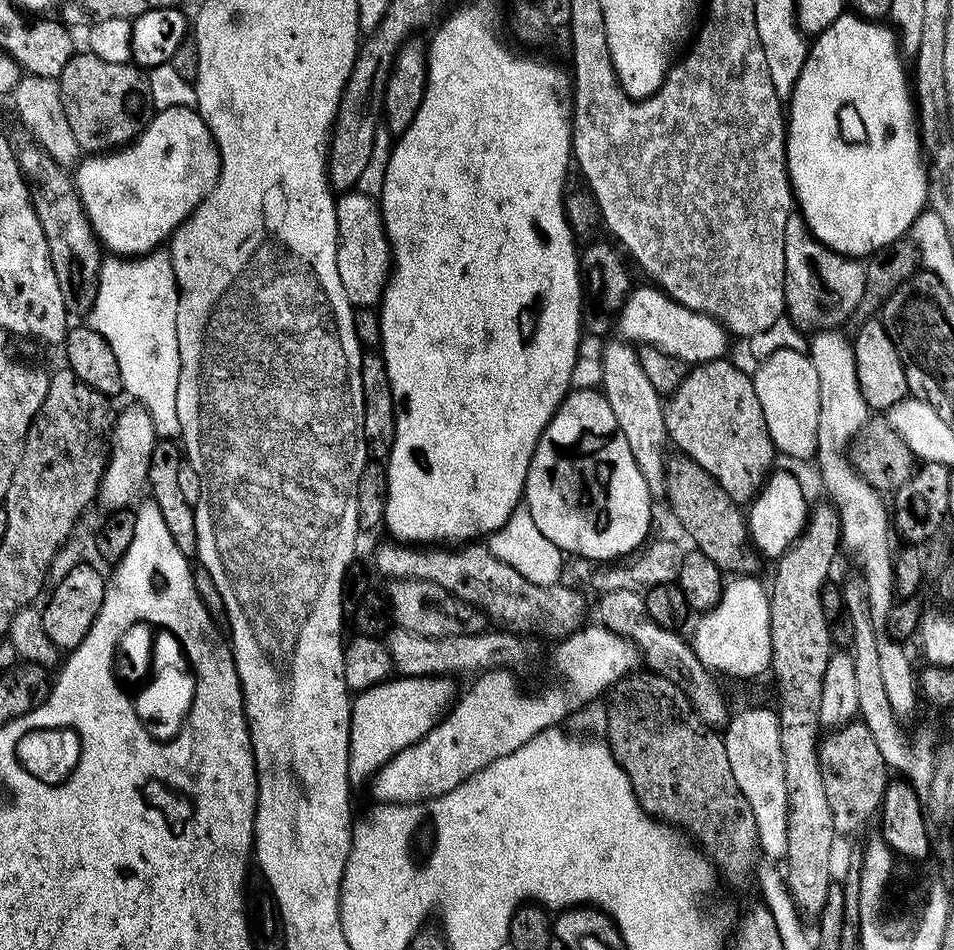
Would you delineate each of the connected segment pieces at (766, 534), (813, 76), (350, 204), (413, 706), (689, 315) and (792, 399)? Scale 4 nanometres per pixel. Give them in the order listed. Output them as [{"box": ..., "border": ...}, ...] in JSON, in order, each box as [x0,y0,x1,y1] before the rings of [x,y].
[{"box":[746,469,810,560],"border":[[[775,469],[765,481],[755,499],[751,501],[746,516],[746,527],[753,547],[763,557],[771,560],[780,558],[789,547],[794,545],[803,533],[810,513],[810,504],[806,502],[806,496],[799,480],[788,470]]]},{"box":[786,14,928,258],"border":[[[845,14],[838,17],[828,29],[811,41],[808,57],[793,86],[790,103],[786,108],[788,182],[792,185],[795,207],[808,224],[814,239],[819,240],[832,252],[851,258],[867,258],[879,248],[885,248],[888,244],[901,239],[910,232],[912,224],[928,204],[928,174],[926,160],[921,151],[917,109],[914,107],[914,96],[910,91],[910,76],[908,72],[904,73],[906,64],[898,47],[897,33],[891,27],[883,28],[884,26],[880,22],[865,20],[859,14]]]},{"box":[336,190,392,308],"border":[[[359,190],[346,191],[336,202],[336,221],[340,245],[338,246],[338,274],[342,278],[342,286],[346,290],[348,299],[353,305],[362,308],[372,308],[379,305],[384,296],[384,287],[388,285],[388,277],[392,266],[392,246],[388,242],[388,235],[384,229],[384,213],[375,195],[367,196]]]},{"box":[351,676,458,765],"border":[[[400,676],[365,688],[352,700],[351,755],[369,756],[373,765],[385,764],[394,752],[420,740],[444,719],[458,696],[458,688],[446,676]]]},{"box":[618,287,729,365],"border":[[[659,287],[631,289],[618,311],[620,317],[619,335],[633,345],[648,345],[660,348],[668,355],[683,360],[689,365],[704,364],[709,360],[719,360],[728,348],[729,333],[720,321],[703,312],[694,312],[691,308],[677,304]]]},{"box":[752,348,821,460],"border":[[[782,348],[764,361],[761,361],[757,367],[758,370],[756,372],[753,371],[752,374],[754,388],[775,449],[781,455],[784,453],[798,460],[806,460],[810,457],[813,459],[818,452],[817,428],[820,421],[821,382],[811,357],[801,350]]]}]

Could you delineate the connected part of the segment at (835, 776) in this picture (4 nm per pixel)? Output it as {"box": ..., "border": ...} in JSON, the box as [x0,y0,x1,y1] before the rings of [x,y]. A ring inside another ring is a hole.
{"box":[818,722,890,835],"border":[[[852,722],[823,737],[818,749],[822,785],[832,809],[837,835],[858,831],[881,809],[883,796],[890,783],[890,769],[881,755],[867,726]]]}

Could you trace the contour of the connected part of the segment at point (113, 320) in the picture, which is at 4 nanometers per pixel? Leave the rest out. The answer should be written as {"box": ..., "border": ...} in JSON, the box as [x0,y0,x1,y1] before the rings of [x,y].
{"box":[88,250,180,438],"border":[[[153,250],[135,258],[105,259],[100,266],[100,281],[96,291],[96,305],[88,315],[88,325],[94,332],[105,338],[114,352],[114,358],[120,368],[122,389],[132,395],[133,401],[143,404],[144,409],[156,427],[160,438],[180,436],[178,420],[178,382],[180,376],[180,352],[178,352],[178,335],[175,322],[178,315],[179,286],[172,265],[171,255],[164,250]]]}

